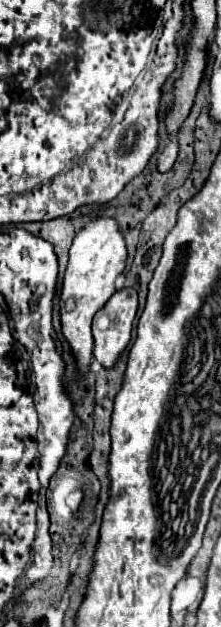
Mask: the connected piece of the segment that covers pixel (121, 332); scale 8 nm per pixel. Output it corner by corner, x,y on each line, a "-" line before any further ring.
117,291
93,319
95,359
111,369
131,339
131,325
137,315
137,291

